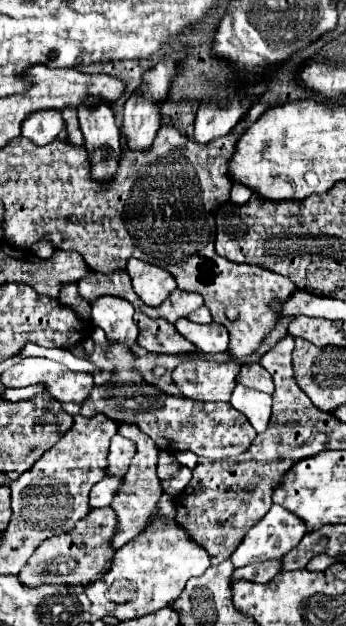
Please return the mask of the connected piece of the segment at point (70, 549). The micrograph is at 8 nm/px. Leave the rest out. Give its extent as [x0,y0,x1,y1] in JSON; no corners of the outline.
[19,508,117,586]

